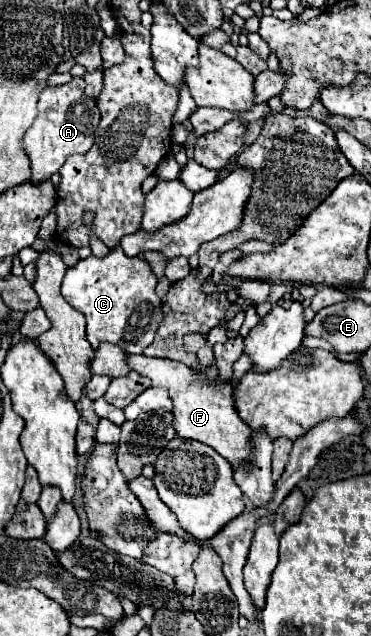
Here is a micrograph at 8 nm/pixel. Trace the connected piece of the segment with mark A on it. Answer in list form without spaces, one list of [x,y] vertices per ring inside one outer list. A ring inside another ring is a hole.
[[[73,78],[71,82],[55,88],[45,88],[39,94],[37,118],[33,126],[23,136],[23,150],[31,162],[31,182],[39,184],[49,180],[51,174],[59,172],[69,154],[85,154],[93,142],[99,126],[99,110],[93,98],[85,96],[83,78]]]

